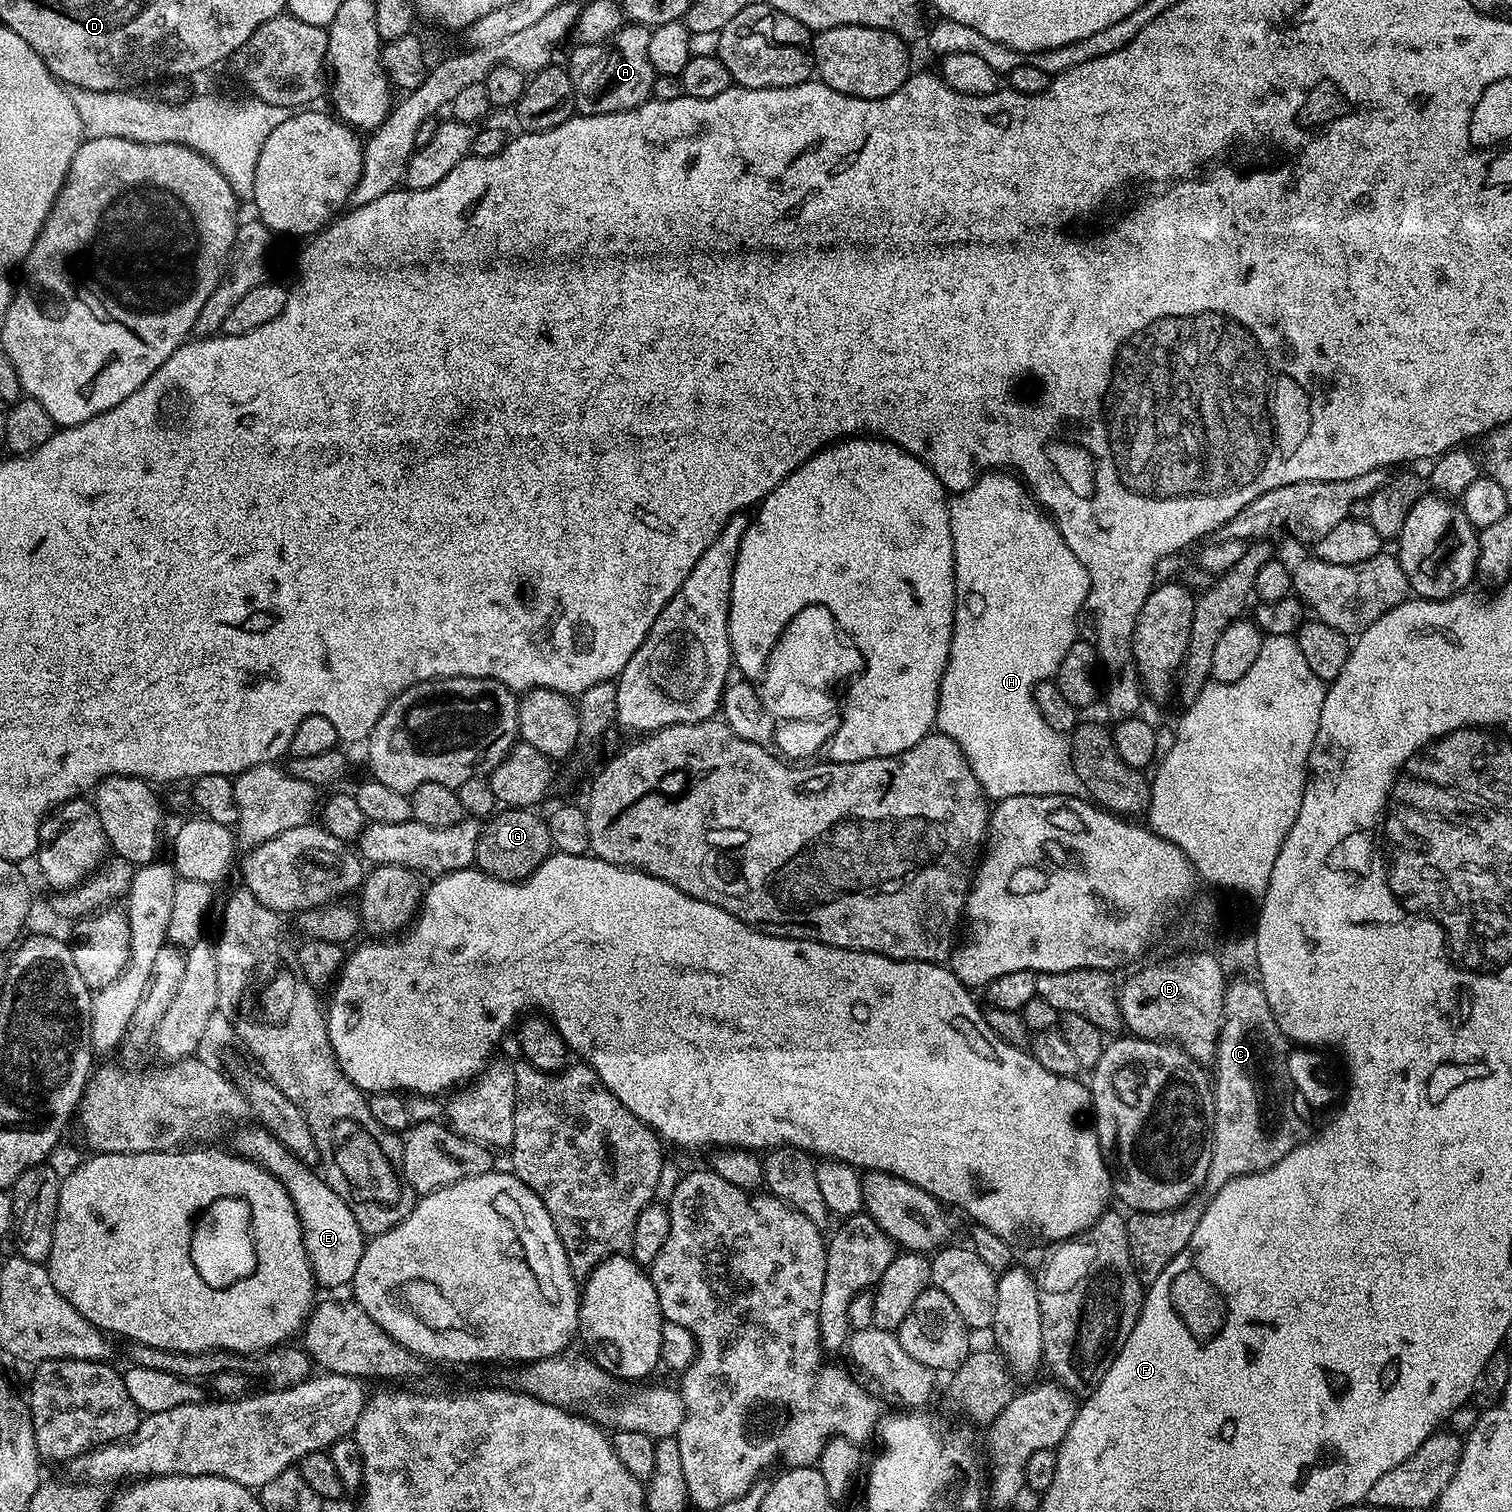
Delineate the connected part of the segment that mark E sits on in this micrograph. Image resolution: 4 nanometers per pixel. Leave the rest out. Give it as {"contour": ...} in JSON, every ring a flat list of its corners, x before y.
{"contour":[[255,1127,244,1128,237,1134,235,1151,246,1160,256,1161,288,1187,294,1210,304,1231,306,1254,317,1285,324,1287,325,1284,328,1288,351,1285,354,1270,358,1270,358,1262,362,1262,366,1237,350,1206,342,1198,338,1198,338,1194,334,1194,334,1190,319,1171,313,1170,307,1164,301,1164,264,1127]]}

